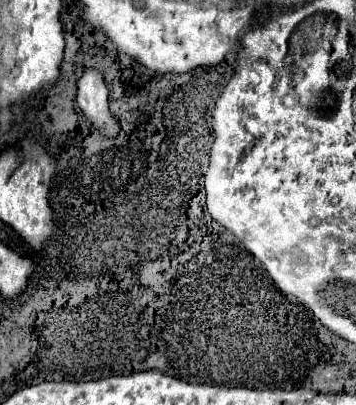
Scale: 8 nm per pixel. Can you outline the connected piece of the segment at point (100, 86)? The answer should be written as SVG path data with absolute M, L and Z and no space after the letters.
M85 69L85 73L77 81L77 103L81 111L89 117L93 127L99 131L101 137L113 139L121 131L119 121L109 111L109 99L107 99L107 87L103 83L101 73L95 69Z

